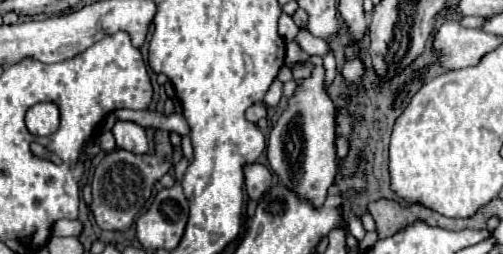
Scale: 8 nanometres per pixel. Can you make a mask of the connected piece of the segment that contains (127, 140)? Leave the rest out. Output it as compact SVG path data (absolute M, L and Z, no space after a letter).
M117 121L113 127L113 135L117 139L117 147L143 155L149 151L149 141L145 135L145 129L131 121Z

